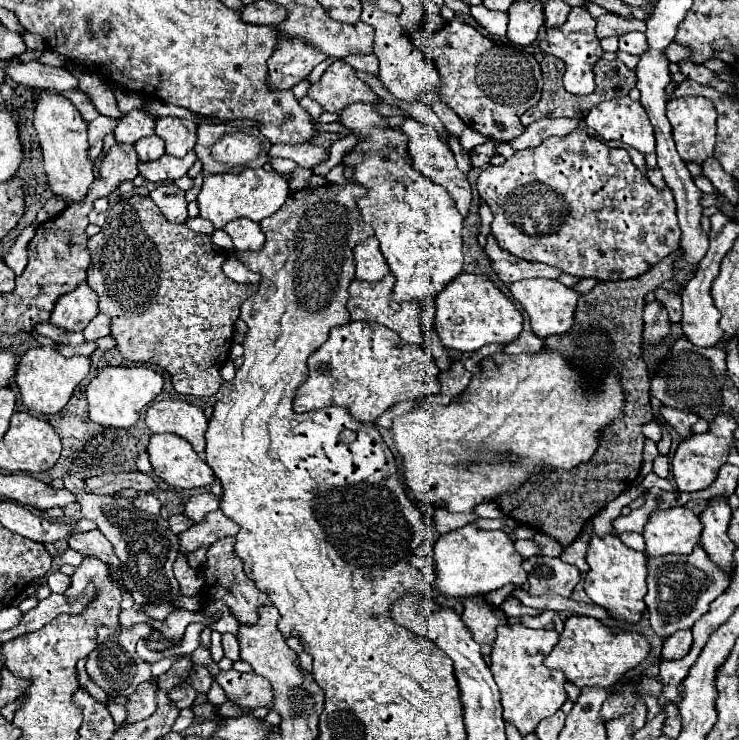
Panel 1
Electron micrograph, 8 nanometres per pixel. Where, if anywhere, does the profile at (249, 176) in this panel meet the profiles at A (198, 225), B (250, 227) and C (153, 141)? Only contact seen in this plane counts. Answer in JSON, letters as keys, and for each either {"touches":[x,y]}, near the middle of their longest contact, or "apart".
{"A":{"touches":[209,220]},"B":{"touches":[241,217]},"C":"apart"}

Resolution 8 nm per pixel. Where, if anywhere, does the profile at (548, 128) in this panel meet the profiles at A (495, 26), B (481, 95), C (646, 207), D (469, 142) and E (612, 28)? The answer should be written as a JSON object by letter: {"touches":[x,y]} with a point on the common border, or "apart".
{"A":"apart","B":{"touches":[517,137]},"C":{"touches":[546,139]},"D":"apart","E":"apart"}

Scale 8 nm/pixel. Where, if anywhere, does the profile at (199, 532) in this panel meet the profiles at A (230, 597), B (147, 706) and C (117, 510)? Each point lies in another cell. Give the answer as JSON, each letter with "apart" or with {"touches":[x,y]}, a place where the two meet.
{"A":{"touches":[220,538]},"B":"apart","C":{"touches":[179,543]}}

